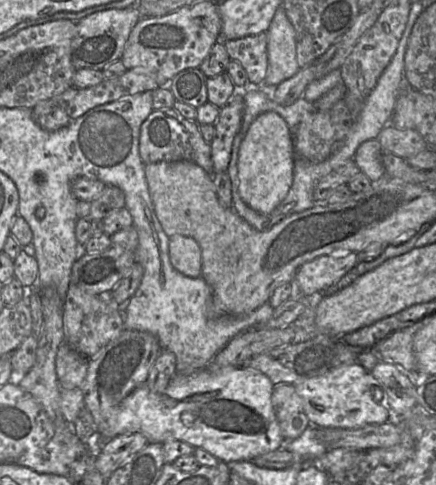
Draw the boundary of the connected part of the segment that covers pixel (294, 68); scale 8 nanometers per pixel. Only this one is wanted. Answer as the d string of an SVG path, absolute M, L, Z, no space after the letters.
M283 5L277 8L274 17L270 23L270 26L266 31L266 34L267 34L267 52L268 52L268 66L267 66L266 77L262 85L252 85L252 86L263 86L263 88L271 90L274 89L276 86L278 86L281 82L294 76L300 70L296 59L295 30L293 25L287 18L287 15L285 13L285 8L283 7Z

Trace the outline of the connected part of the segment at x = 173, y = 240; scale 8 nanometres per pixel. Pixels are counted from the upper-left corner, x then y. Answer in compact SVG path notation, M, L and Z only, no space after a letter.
M173 235L169 237L169 259L181 274L196 278L202 273L201 248L192 237Z

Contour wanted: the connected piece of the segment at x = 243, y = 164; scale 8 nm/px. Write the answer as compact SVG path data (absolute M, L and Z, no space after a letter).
M276 112L260 114L250 125L238 152L238 192L243 202L261 214L269 214L288 194L293 183L295 152L287 123Z

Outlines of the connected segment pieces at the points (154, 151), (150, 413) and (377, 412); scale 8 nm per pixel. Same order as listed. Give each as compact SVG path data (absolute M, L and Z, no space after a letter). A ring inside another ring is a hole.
M173 108L153 109L142 123L139 138L139 155L144 164L186 160L194 162L207 173L213 174L211 144L203 139L199 131L199 124L196 121L184 118Z
M247 366L242 367L227 367L223 369L214 369L213 367L203 368L191 375L181 375L176 373L170 380L168 386L162 392L153 392L147 386L143 384L132 391L115 409L113 409L109 415L99 424L97 427L97 435L103 441L109 441L118 435L140 433L148 441L148 443L164 443L166 441L178 440L183 441L194 448L202 448L215 456L219 461L225 463L239 462L239 461L251 461L258 455L268 452L276 451L281 448L286 440L283 438L280 430L279 423L276 419L274 409L271 402L271 396L274 389L274 384L270 379L262 372L252 369Z
M358 362L337 367L294 386L302 400L310 426L316 428L354 429L372 424L383 424L394 418L391 411L385 406L385 397L382 396L382 388L379 383ZM371 388L378 393L380 403L374 400Z

